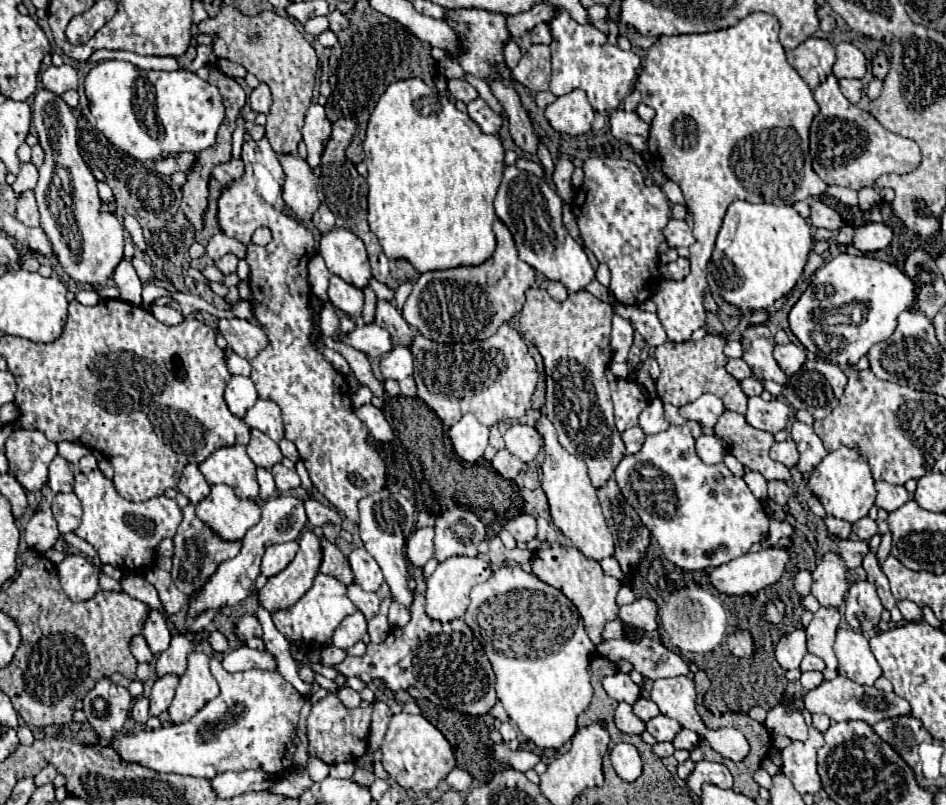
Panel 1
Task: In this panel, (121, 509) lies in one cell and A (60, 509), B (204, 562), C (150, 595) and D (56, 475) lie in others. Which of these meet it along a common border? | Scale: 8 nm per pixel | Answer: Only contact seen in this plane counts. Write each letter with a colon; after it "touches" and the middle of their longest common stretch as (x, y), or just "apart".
A: touches (82, 509)
B: touches (179, 523)
C: touches (134, 572)
D: touches (74, 480)

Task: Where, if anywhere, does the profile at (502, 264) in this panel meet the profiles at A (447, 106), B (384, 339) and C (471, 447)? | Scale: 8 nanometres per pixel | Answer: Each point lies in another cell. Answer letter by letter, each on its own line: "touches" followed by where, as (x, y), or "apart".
A: touches (471, 265)
B: apart
C: apart

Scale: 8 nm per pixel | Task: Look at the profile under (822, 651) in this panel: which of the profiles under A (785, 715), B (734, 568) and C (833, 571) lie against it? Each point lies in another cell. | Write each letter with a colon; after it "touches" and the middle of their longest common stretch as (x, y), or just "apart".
A: apart
B: apart
C: touches (830, 607)

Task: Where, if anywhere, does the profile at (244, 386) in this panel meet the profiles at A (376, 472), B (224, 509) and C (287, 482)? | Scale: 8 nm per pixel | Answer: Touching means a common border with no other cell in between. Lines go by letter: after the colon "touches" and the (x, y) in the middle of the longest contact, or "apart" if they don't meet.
A: touches (255, 386)
B: apart
C: apart

